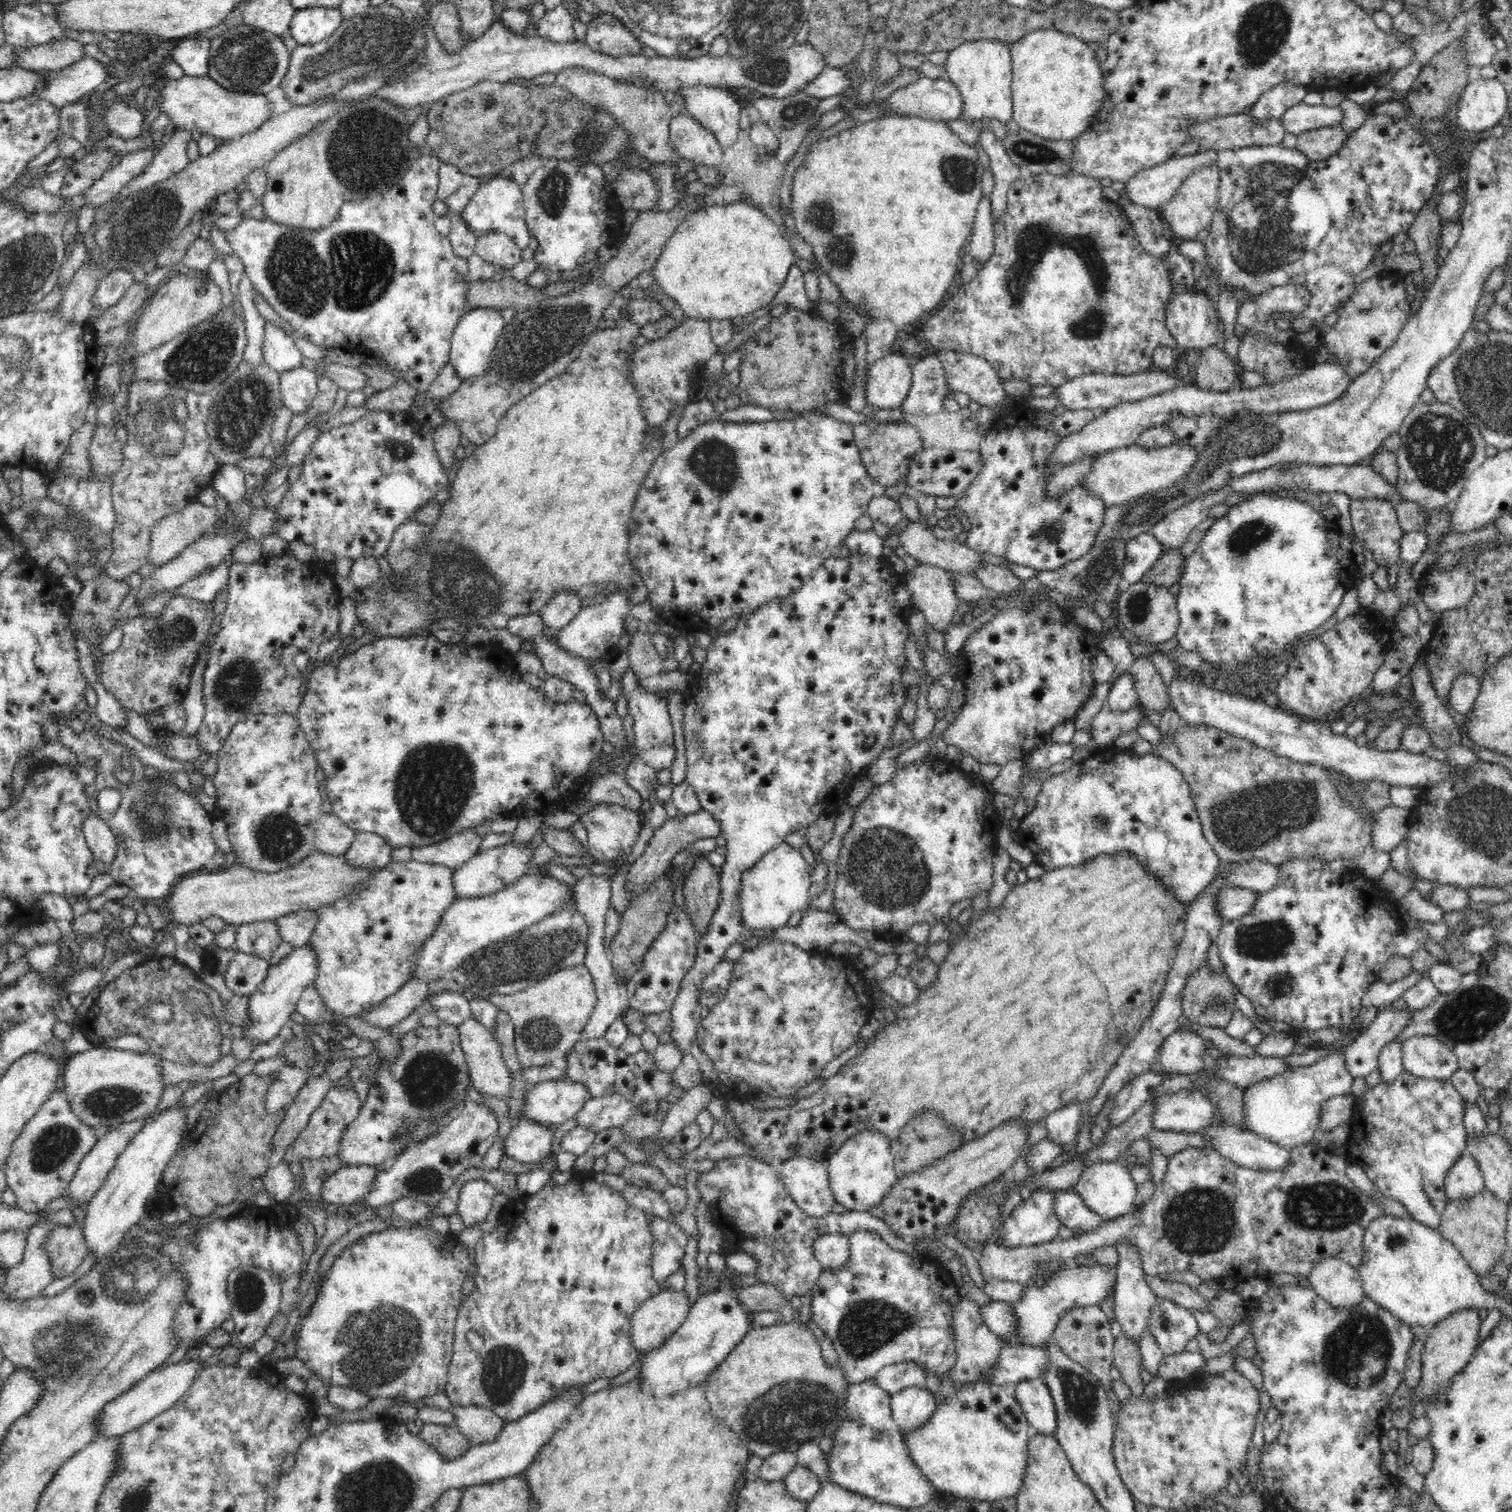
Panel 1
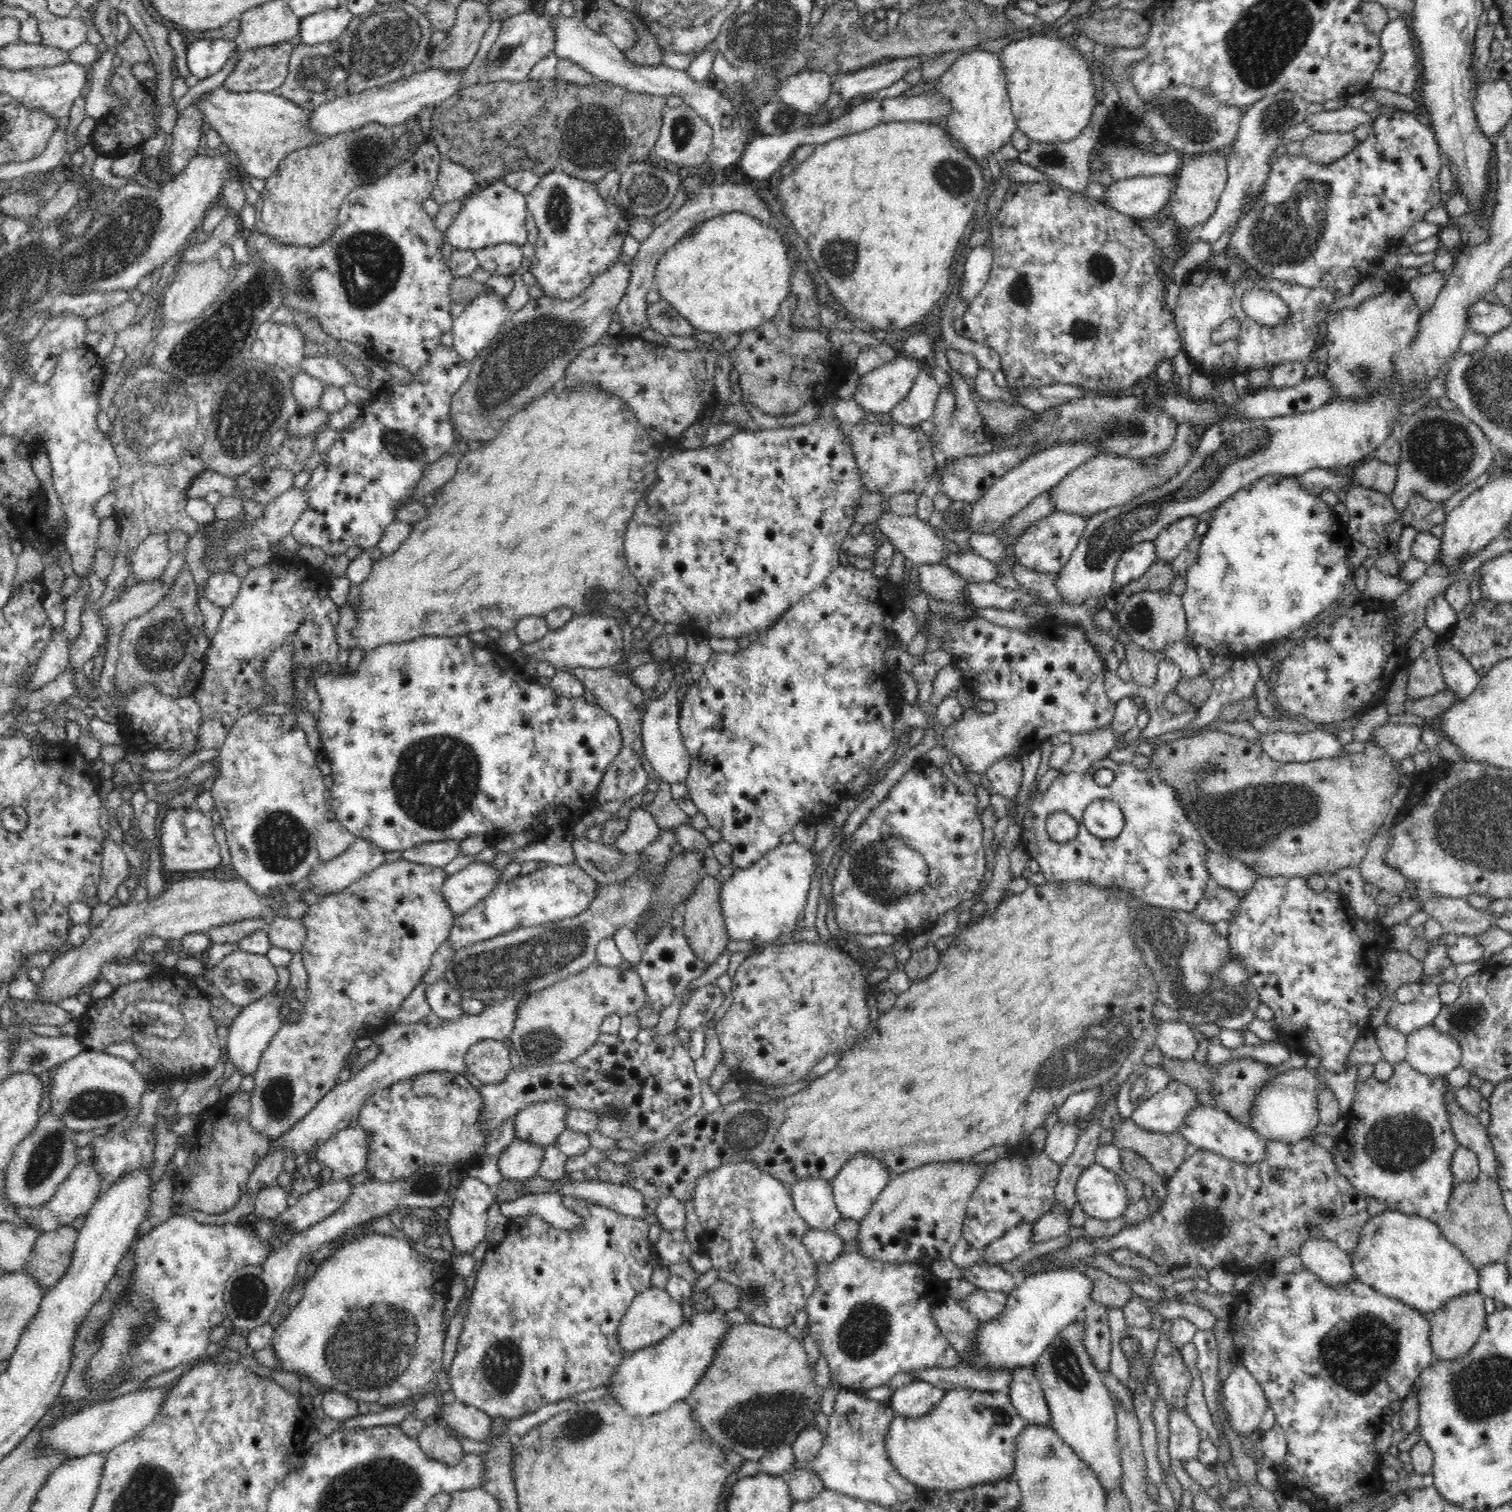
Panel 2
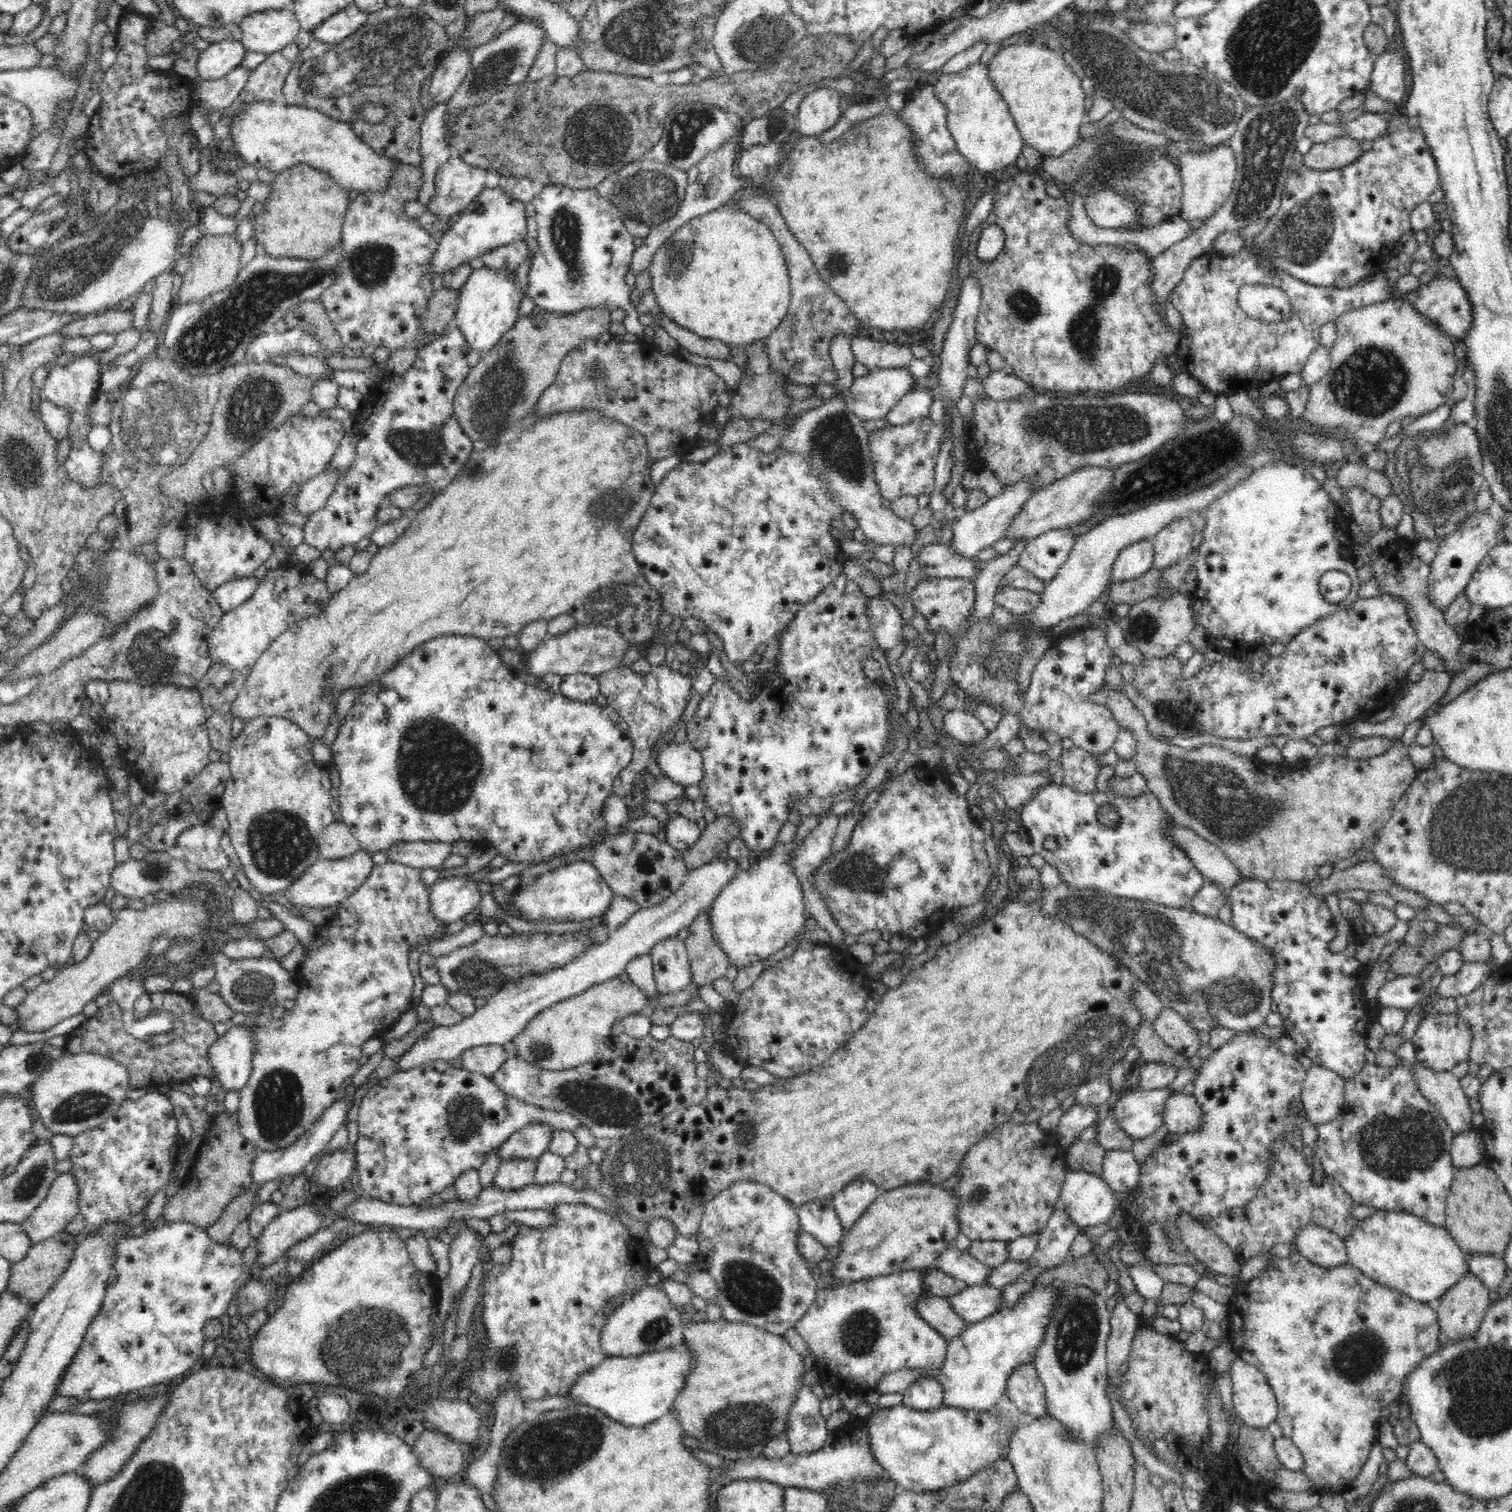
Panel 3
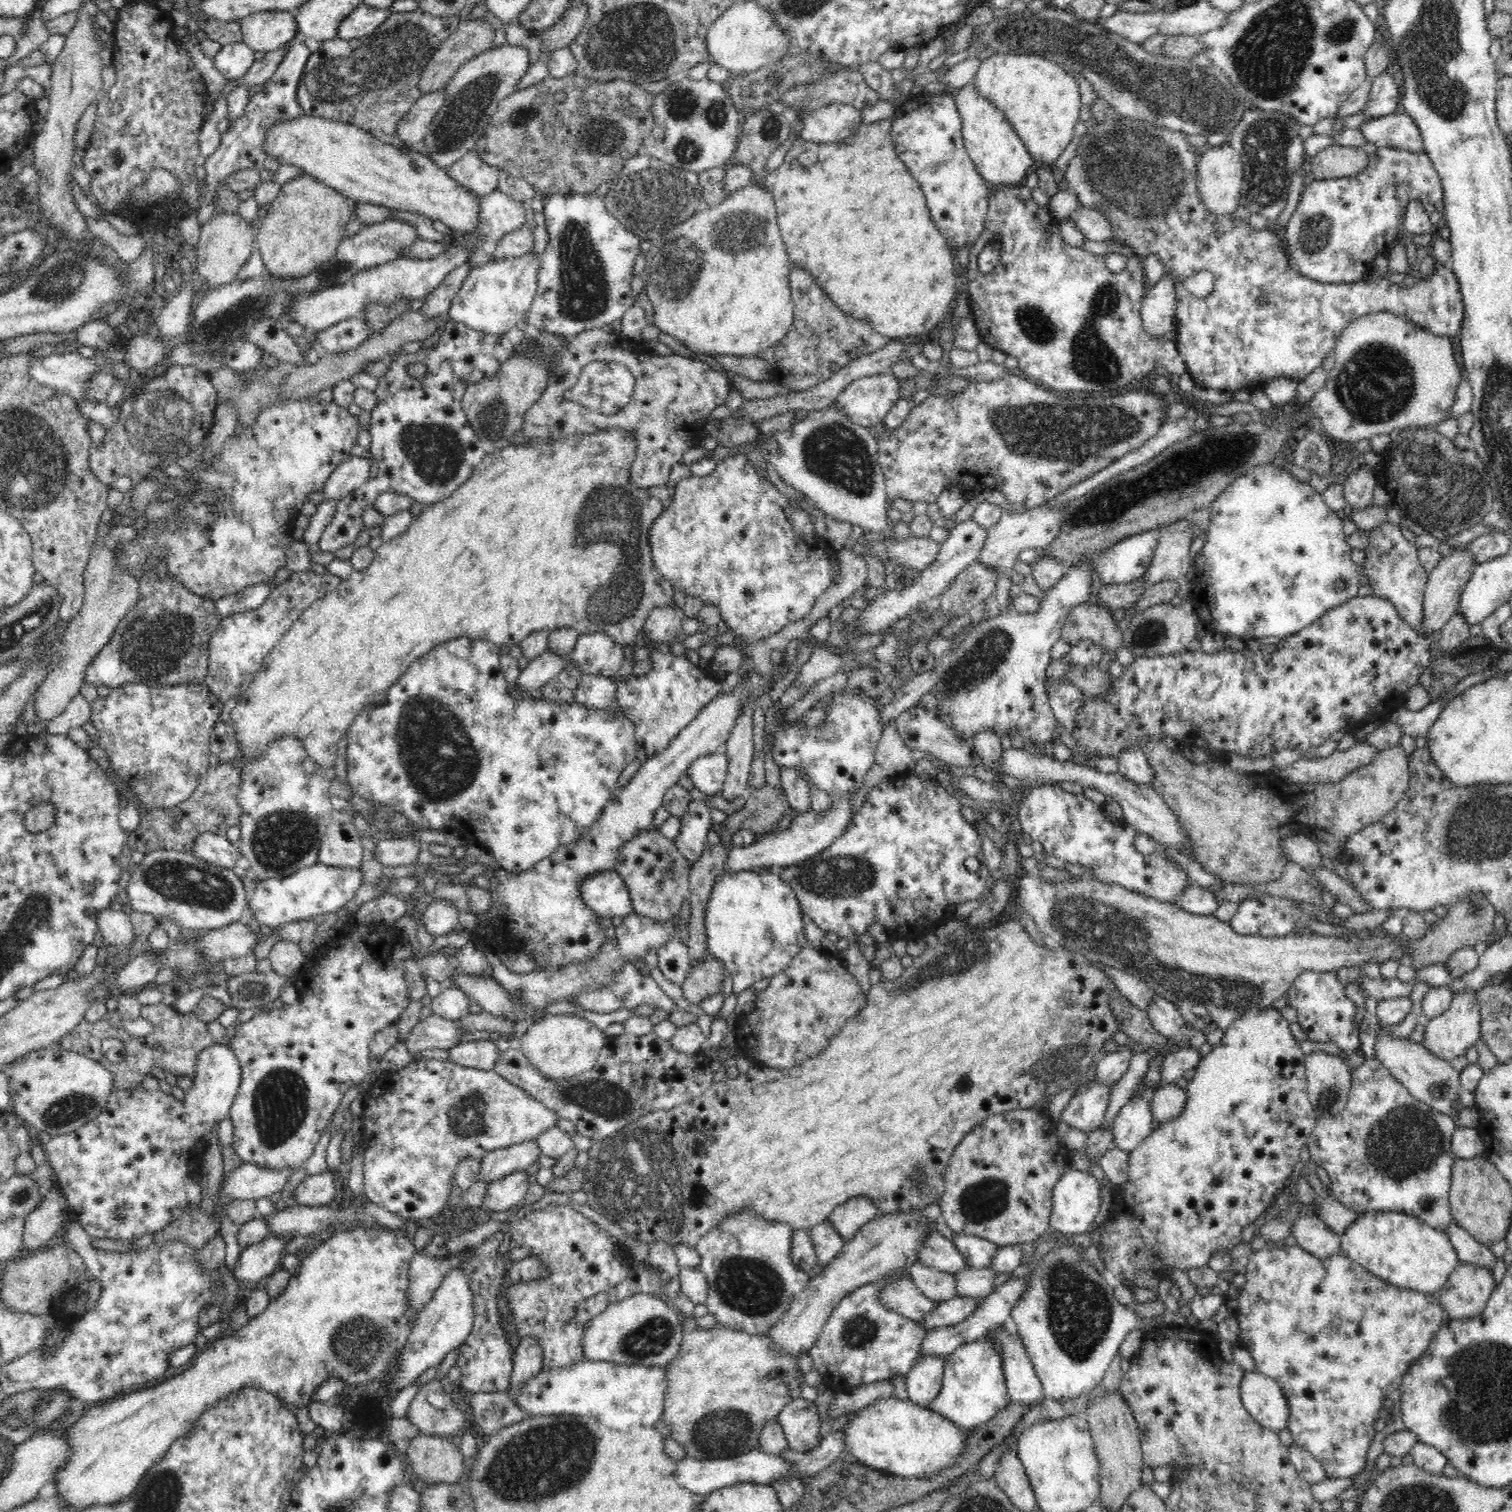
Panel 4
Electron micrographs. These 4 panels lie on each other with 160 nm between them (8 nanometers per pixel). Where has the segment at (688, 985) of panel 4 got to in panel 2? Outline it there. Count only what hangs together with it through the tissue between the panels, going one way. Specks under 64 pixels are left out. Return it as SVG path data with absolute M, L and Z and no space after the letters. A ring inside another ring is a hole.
M706 875L700 879L695 887L694 893L685 901L682 907L684 925L683 931L690 943L694 953L708 966L711 966L727 948L729 939L726 930L725 920L720 905L720 892L723 886L723 879Z

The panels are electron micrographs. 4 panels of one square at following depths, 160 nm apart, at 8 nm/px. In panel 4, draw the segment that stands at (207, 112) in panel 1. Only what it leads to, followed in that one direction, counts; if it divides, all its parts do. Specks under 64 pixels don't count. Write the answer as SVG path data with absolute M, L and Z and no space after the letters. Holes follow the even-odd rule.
M302 112L296 118L273 124L265 132L263 145L268 156L278 160L280 164L296 165L296 168L301 168L350 200L390 207L403 212L425 214L432 221L442 221L448 226L450 232L457 236L470 236L477 227L480 196L472 194L460 186L444 168L438 167L432 159L424 157L424 155L415 152L414 149L402 151L392 147L352 124L325 119L318 115L307 115Z

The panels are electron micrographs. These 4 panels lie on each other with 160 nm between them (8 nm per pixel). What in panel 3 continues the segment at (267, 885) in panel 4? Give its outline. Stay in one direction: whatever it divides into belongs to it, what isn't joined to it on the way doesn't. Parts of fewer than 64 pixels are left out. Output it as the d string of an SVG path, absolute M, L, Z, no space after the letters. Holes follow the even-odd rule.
M362 848L356 854L346 856L346 858L336 860L320 858L307 869L307 872L304 872L303 876L300 876L300 879L292 882L290 889L286 889L286 898L292 906L297 906L297 908L302 908L302 906L320 909L334 907L342 900L346 900L348 896L352 896L368 879L374 868L373 854Z

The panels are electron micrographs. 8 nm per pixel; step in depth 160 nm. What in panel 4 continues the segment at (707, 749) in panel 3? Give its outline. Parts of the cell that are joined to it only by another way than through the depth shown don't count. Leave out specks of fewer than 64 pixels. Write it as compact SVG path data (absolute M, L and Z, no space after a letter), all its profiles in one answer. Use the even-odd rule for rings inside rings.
M845 691L845 695L838 693L830 692L830 696L827 698L827 702L832 704L829 706L827 713L825 714L825 720L823 723L816 725L815 727L806 727L804 723L788 723L784 722L782 726L777 728L775 735L773 736L773 743L771 752L773 753L774 764L780 768L793 768L799 774L803 774L803 779L807 782L813 782L820 790L827 792L833 798L837 796L844 796L844 794L853 794L855 793L861 784L864 782L866 773L872 768L874 764L874 756L877 750L878 743L881 739L882 723L880 723L880 710L882 707L876 703L877 698L870 698L868 696L859 696L859 695L850 695Z

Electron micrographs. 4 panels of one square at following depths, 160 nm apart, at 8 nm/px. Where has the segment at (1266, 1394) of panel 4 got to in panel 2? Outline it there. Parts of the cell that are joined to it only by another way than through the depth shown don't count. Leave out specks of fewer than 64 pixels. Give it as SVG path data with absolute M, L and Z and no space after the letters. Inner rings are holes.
M1241 1362L1223 1385L1225 1412L1229 1424L1238 1434L1251 1434L1260 1426L1269 1402L1256 1378Z

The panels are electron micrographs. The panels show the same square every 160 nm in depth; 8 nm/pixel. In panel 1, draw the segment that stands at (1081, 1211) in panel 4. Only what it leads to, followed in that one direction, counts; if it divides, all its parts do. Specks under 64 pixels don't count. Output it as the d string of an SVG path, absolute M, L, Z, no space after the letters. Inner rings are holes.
M1118 1161L1096 1162L1082 1172L1075 1187L1076 1192L1084 1199L1086 1206L1105 1221L1117 1219L1133 1213L1138 1185L1132 1179L1130 1170Z

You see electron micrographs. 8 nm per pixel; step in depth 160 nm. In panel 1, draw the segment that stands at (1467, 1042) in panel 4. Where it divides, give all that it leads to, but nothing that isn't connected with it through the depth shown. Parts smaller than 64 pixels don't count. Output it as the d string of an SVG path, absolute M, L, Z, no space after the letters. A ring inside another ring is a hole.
M1412 1036L1400 1043L1403 1067L1416 1078L1448 1080L1459 1069L1457 1056L1433 1036Z

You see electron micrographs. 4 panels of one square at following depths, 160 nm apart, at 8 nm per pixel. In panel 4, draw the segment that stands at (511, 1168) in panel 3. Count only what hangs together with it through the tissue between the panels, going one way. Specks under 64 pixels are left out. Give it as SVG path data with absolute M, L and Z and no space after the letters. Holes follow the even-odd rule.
M521 1170L512 1172L503 1179L493 1180L487 1186L486 1198L484 1198L484 1212L487 1216L491 1212L506 1211L515 1208L522 1203L528 1192L529 1175L532 1171Z

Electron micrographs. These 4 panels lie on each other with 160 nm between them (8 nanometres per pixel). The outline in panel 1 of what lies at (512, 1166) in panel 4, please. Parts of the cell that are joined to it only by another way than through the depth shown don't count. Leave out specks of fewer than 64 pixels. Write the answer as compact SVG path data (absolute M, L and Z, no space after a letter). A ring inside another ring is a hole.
M545 1080L530 1086L526 1094L524 1116L540 1125L557 1128L584 1107L589 1094L586 1085L570 1081Z

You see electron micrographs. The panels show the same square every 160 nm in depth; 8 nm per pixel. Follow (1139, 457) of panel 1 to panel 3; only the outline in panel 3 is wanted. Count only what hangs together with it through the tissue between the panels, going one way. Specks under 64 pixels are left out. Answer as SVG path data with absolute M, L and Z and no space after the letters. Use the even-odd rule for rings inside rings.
M1088 465L1069 472L1068 476L1056 480L1048 488L1036 490L1036 494L1026 500L1022 510L1016 514L1004 538L1012 539L1013 542L1018 539L1028 542L1052 529L1075 528L1080 523L1085 524L1094 514L1094 504L1109 492L1114 481L1114 472L1115 469Z

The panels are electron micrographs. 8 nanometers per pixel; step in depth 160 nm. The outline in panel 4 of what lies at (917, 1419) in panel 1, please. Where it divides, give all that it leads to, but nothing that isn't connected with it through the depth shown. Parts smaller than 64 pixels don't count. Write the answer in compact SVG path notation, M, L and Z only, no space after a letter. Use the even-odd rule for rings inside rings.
M926 1355L918 1361L905 1377L908 1399L923 1407L936 1400L943 1384L944 1364L942 1355Z

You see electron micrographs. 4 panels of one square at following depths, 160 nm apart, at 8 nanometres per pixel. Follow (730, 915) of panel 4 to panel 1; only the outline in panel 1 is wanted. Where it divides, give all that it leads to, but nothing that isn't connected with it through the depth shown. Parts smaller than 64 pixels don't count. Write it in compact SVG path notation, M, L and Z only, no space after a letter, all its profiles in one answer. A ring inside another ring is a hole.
M782 842L762 856L742 875L739 904L745 928L773 930L788 925L792 913L805 910L810 903L811 871L799 848L792 847L786 842Z

